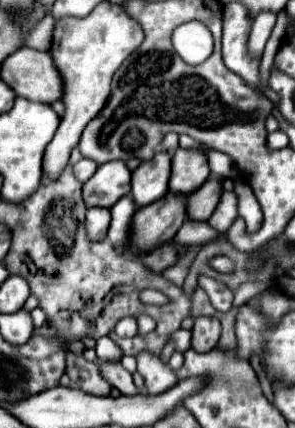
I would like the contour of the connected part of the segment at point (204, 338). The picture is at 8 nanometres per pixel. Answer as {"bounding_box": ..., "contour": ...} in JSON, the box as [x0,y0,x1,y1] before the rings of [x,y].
{"bounding_box":[193,317,221,351],"contour":[[[197,317],[193,325],[193,349],[211,351],[217,347],[221,335],[221,323],[215,317]]]}

